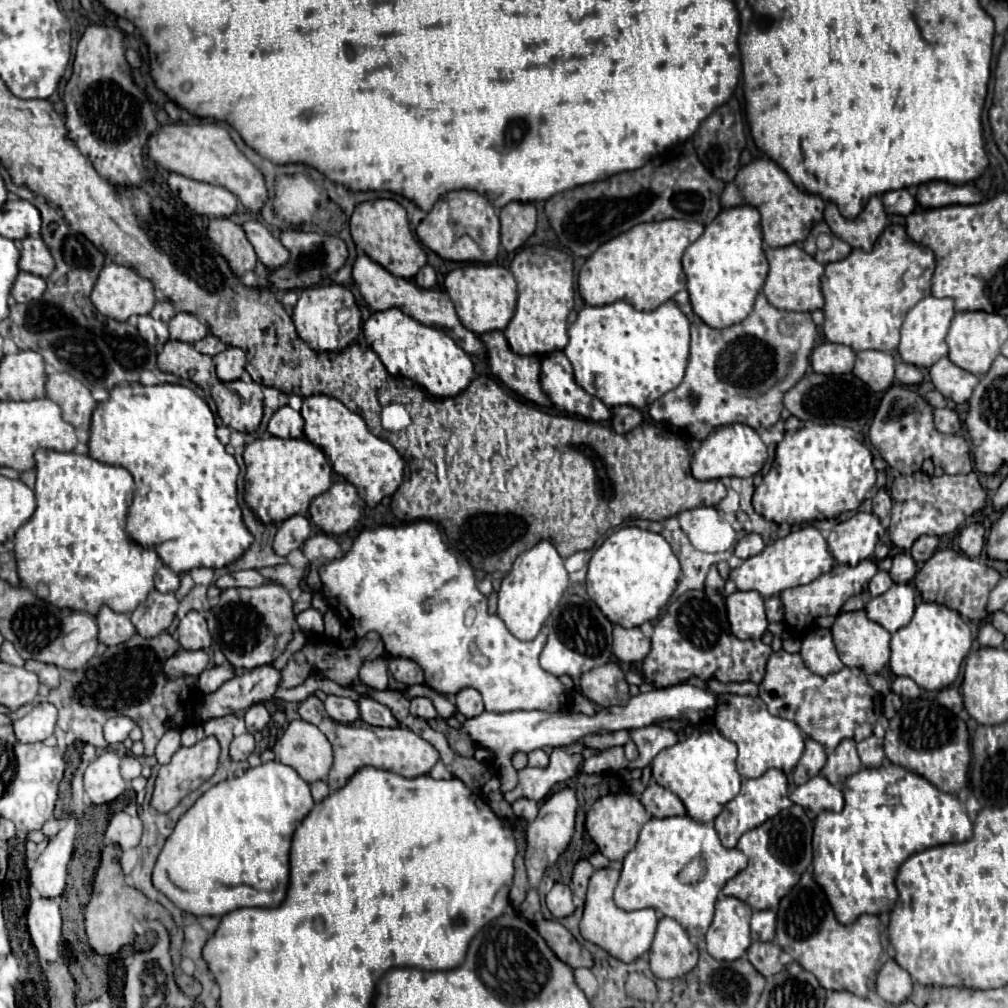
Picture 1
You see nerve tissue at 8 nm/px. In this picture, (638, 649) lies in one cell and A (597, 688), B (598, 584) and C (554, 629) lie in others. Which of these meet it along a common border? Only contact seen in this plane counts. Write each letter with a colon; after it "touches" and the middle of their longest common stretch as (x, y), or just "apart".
A: touches (619, 662)
B: touches (627, 627)
C: touches (611, 642)

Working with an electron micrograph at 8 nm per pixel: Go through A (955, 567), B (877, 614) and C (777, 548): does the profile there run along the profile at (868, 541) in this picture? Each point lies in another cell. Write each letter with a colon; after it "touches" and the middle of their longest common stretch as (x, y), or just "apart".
A: apart
B: apart
C: touches (828, 550)

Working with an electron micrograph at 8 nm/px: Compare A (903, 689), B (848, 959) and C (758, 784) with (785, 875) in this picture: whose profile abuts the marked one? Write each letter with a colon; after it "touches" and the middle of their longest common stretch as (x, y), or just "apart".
A: apart
B: touches (792, 888)
C: touches (761, 824)

